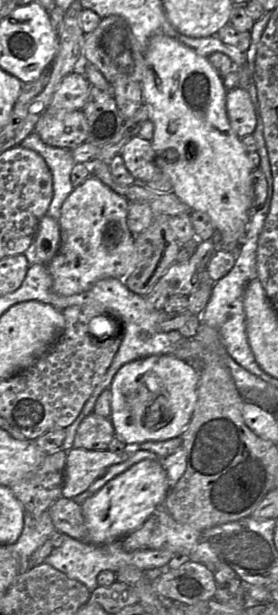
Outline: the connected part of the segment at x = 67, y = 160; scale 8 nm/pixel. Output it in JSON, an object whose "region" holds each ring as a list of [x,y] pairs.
{"region":[[[35,132],[29,134],[20,146],[37,152],[46,161],[53,177],[53,197],[46,214],[58,221],[62,205],[74,189],[70,181],[75,165],[71,150],[45,144]]]}

